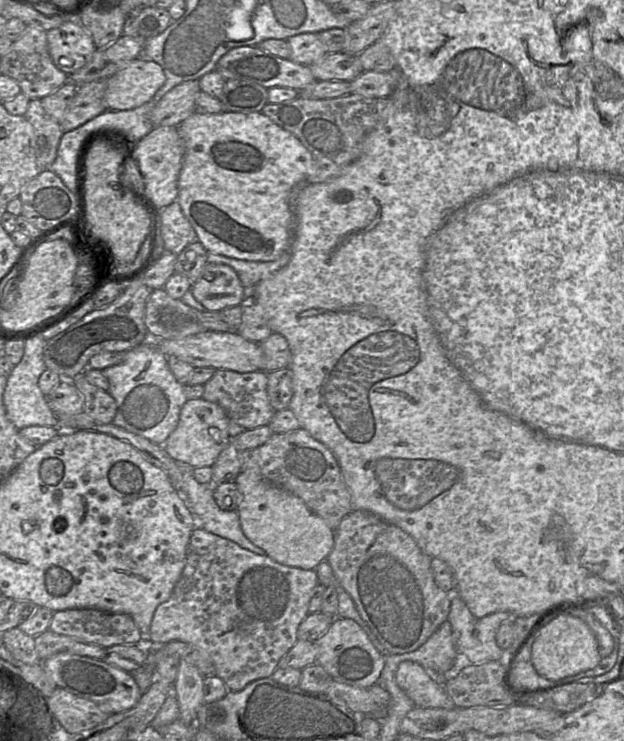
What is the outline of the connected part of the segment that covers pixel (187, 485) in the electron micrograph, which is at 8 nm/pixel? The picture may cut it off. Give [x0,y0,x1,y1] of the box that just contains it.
[178,463,265,555]

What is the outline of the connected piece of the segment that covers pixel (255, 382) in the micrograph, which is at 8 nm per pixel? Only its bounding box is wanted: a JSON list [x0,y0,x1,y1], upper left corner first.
[202,369,275,429]

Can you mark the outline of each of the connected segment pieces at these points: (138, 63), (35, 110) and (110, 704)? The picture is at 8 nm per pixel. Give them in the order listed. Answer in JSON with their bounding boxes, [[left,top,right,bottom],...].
[[106,57,164,110],[24,99,63,169],[42,652,143,714]]

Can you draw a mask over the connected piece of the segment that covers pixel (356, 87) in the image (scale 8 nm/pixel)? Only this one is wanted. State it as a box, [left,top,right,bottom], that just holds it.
[350,67,396,98]

